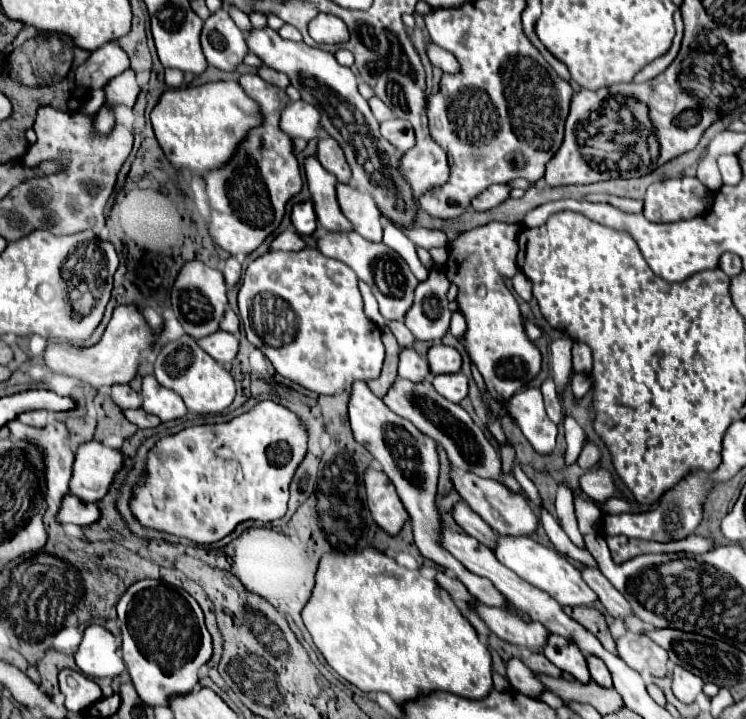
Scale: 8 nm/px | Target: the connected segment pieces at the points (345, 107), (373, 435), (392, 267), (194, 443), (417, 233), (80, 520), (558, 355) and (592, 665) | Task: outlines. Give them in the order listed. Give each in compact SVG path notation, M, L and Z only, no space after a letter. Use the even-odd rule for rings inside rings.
M253 29L247 35L247 47L255 53L265 65L283 71L289 75L291 85L301 91L303 101L317 105L321 113L323 129L341 145L345 157L353 171L353 183L357 189L367 191L383 217L387 217L397 227L409 227L417 221L419 203L413 195L409 181L401 171L401 153L379 133L379 121L373 117L369 103L357 91L357 77L349 67L337 63L335 55L323 49L315 49L301 43L285 41L277 31ZM293 67L303 67L293 73Z
M357 381L351 391L349 401L349 421L353 429L353 437L357 443L365 445L365 449L383 465L383 471L395 485L413 525L415 543L423 557L435 561L437 565L455 573L455 577L469 589L469 593L487 607L503 607L507 599L493 587L493 583L485 577L479 577L465 569L447 549L439 545L441 539L441 511L437 505L437 481L439 481L439 455L437 443L431 437L425 437L415 425L399 415L395 415L379 397L371 393L371 389Z
M349 231L349 233L321 233L319 241L317 241L317 247L323 255L327 255L331 259L337 259L337 261L345 263L347 267L351 267L355 271L355 275L373 289L373 295L379 301L379 311L385 317L385 321L403 321L405 319L405 313L413 305L413 291L415 291L419 281L409 271L405 259L399 253L389 249L385 243L365 241L355 231Z
M259 401L251 411L235 417L233 421L229 423L215 423L215 425L199 425L199 427L187 427L171 437L163 437L149 453L147 457L147 477L145 481L135 489L135 497L131 501L131 509L135 513L135 517L147 525L147 527L153 527L153 529L159 529L159 531L167 531L167 533L173 533L173 535L179 535L179 537L187 537L195 543L201 543L201 545L211 545L219 539L223 539L225 535L229 535L239 523L243 521L275 521L275 519L281 519L285 513L287 513L287 501L289 501L289 483L299 467L299 463L303 461L307 453L307 427L303 425L303 421L293 413L289 411L287 407L275 403L275 401Z
M413 227L413 229L403 229L403 233L419 247L431 249L431 247L447 247L449 239L441 229L425 229L425 227Z
M67 495L61 503L61 509L57 511L57 519L61 523L75 523L75 525L91 525L99 519L99 507L95 503L83 503L77 501L75 495Z
M563 337L563 339L555 339L551 343L551 369L553 369L553 379L557 385L557 391L563 393L567 381L569 381L569 373L571 373L571 345L573 341Z
M587 655L587 663L589 663L589 673L591 673L593 681L597 681L599 685L605 685L605 687L613 687L611 673L609 673L609 669L605 667L605 663L599 657Z

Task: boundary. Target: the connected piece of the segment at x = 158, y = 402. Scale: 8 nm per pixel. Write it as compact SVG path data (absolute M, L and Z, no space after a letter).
M153 375L143 377L141 395L143 411L149 415L157 415L161 421L173 421L187 413L181 397L177 397L177 393L173 393L171 389L161 387Z

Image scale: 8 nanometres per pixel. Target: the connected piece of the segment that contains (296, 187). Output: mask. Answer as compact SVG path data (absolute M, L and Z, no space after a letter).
M253 73L241 75L239 83L243 85L245 93L249 93L249 97L253 97L261 105L261 113L263 113L265 121L261 127L253 129L247 135L247 139L241 143L241 147L237 149L237 153L233 155L233 159L225 167L221 167L217 171L209 171L205 175L205 183L207 183L207 197L209 197L211 207L213 207L213 211L211 211L211 235L213 235L215 243L219 247L223 247L225 251L229 251L231 255L239 255L239 253L249 255L281 225L283 215L285 215L285 205L293 195L297 195L301 191L303 179L301 179L297 157L293 153L293 141L279 127L281 113L291 103L285 89L273 87L271 83L265 83L259 75L253 75Z

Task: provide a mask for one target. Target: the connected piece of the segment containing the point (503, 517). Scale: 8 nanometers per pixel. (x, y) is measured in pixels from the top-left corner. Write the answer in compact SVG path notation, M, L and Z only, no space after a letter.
M451 471L451 479L453 485L457 489L457 493L461 495L461 499L491 527L495 529L499 535L509 535L509 537L521 537L521 535L533 535L537 531L539 525L539 515L537 511L531 507L531 503L525 497L513 497L513 493L509 493L509 489L505 489L503 485L497 485L497 481L489 481L489 479L479 479L473 477L473 473L463 473L461 477Z

